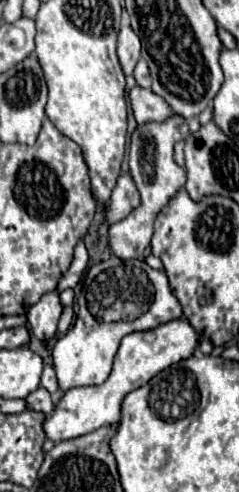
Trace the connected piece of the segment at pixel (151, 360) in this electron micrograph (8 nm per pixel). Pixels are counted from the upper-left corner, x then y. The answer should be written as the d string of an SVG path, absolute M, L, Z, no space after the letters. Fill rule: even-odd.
M172 319L172 321L168 321L168 323L164 323L156 329L126 335L120 343L118 353L116 353L114 369L112 369L110 377L102 385L68 389L62 395L62 399L56 403L54 413L44 423L46 437L58 443L58 441L64 441L64 439L74 439L74 437L92 433L92 431L96 431L104 425L118 423L120 421L120 405L122 405L124 395L146 385L162 369L194 355L194 351L200 345L200 339L202 339L200 335L202 333L194 331L190 321L186 321L186 319Z

